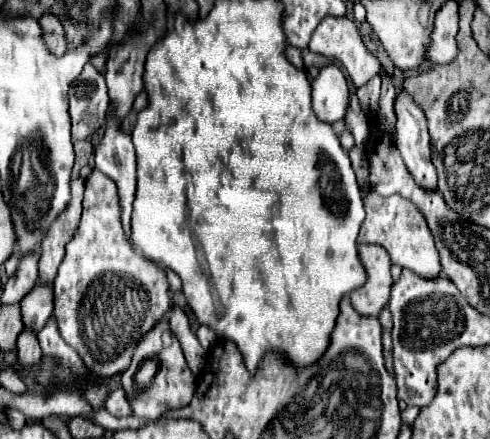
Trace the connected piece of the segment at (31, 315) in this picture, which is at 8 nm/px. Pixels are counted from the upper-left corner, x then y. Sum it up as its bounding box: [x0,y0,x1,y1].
[21,285,53,333]

